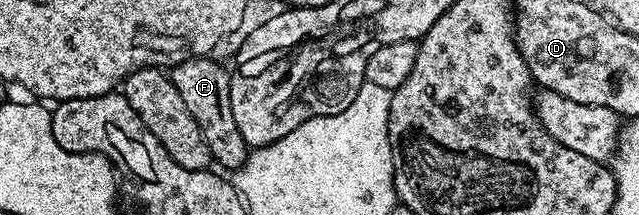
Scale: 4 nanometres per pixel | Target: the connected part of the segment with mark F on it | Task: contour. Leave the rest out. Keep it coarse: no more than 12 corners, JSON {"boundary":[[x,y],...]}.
{"boundary":[[185,59],[169,76],[213,162],[237,169],[248,148],[232,117],[230,71]]}

